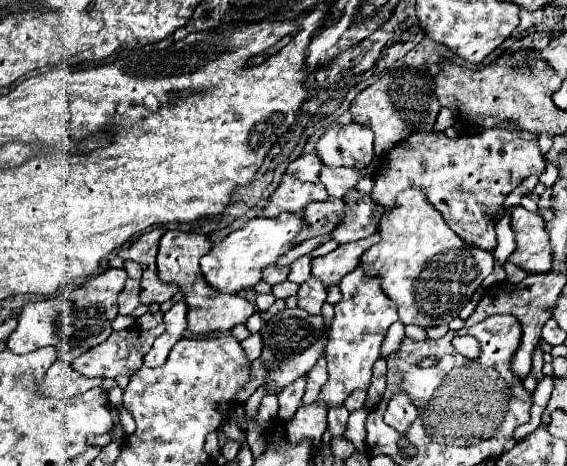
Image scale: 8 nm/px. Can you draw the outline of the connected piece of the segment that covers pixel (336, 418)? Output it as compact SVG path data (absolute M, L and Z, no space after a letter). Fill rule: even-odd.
M344 405L340 407L330 407L328 409L328 429L330 433L336 437L336 435L342 435L346 431L346 423L348 423L348 409Z

